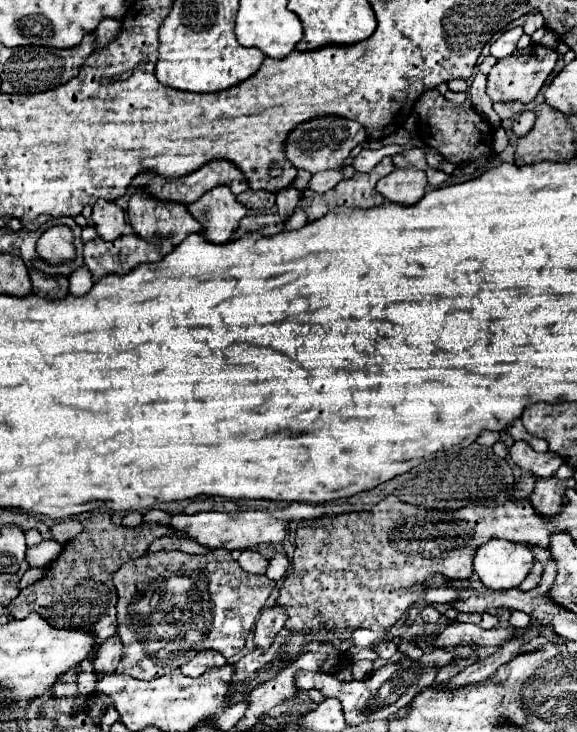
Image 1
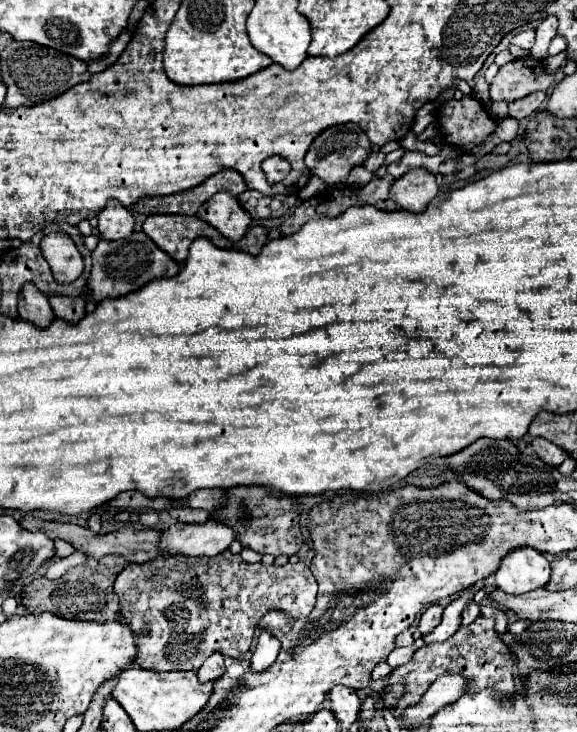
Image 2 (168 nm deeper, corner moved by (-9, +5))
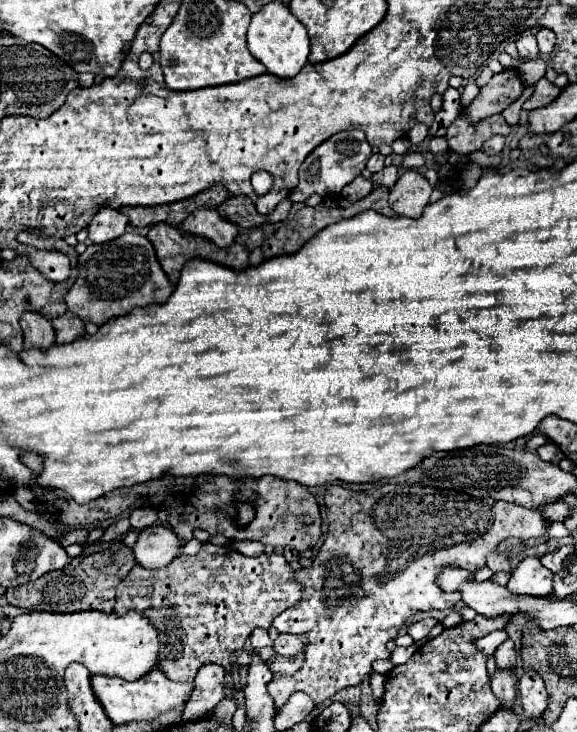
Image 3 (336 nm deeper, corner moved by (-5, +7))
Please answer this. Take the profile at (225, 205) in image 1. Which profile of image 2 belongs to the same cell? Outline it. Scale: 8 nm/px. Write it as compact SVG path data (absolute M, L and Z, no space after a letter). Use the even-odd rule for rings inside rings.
M220 191L212 199L208 199L208 203L200 207L198 217L208 221L230 241L242 239L252 223L248 211L244 211L244 207L240 207L240 203L236 203L236 197L228 195L228 191Z

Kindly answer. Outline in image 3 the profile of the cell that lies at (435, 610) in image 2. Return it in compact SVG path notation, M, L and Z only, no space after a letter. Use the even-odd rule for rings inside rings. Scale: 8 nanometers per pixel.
M424 617L424 619L420 619L420 621L416 621L416 623L412 623L412 625L408 627L408 635L410 635L414 641L426 639L428 633L430 633L430 629L432 629L436 623L438 623L438 621L436 621L434 617Z

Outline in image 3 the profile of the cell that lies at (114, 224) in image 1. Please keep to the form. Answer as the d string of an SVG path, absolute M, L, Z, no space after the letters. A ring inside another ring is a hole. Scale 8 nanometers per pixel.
M102 207L88 225L88 239L92 243L106 243L126 233L128 217L112 207Z

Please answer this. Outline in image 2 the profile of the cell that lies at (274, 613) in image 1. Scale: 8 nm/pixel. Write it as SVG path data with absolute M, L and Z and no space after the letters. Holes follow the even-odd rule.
M262 631L260 637L258 637L258 645L256 645L256 651L252 653L252 659L250 659L250 667L252 671L264 671L268 669L274 661L276 661L276 655L280 653L280 641L270 633L270 631Z

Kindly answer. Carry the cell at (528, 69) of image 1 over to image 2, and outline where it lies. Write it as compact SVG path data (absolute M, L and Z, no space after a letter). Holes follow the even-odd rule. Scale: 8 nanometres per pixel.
M524 57L500 67L490 85L492 101L516 101L536 91L548 91L554 83L554 73L548 73L544 63L536 57Z

